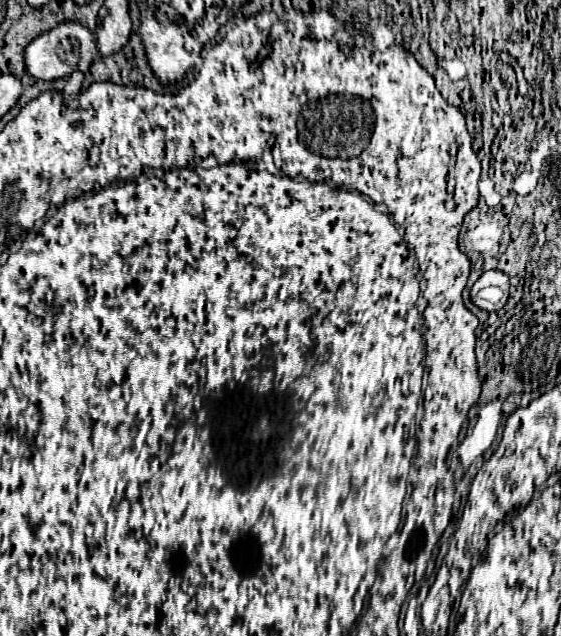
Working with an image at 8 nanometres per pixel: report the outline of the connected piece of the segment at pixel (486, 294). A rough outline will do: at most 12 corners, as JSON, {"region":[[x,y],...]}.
{"region":[[484,272],[472,286],[472,302],[500,310],[508,302],[510,278]]}

